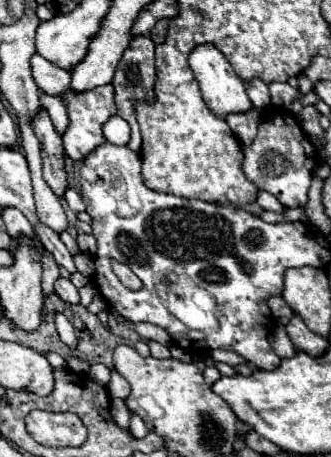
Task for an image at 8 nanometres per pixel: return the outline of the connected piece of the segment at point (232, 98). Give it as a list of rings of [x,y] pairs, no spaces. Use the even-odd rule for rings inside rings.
[[[203,43],[203,45],[197,45],[191,53],[189,53],[189,67],[201,87],[201,93],[203,93],[203,99],[207,103],[207,107],[219,115],[219,117],[225,117],[229,113],[239,113],[239,111],[249,111],[253,105],[245,93],[245,85],[243,85],[243,79],[239,79],[235,75],[235,71],[231,69],[229,61],[223,57],[223,53],[211,45],[211,43]]]

